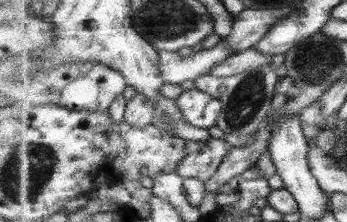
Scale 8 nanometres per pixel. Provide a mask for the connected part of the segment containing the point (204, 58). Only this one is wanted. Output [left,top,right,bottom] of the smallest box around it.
[158,40,234,85]

